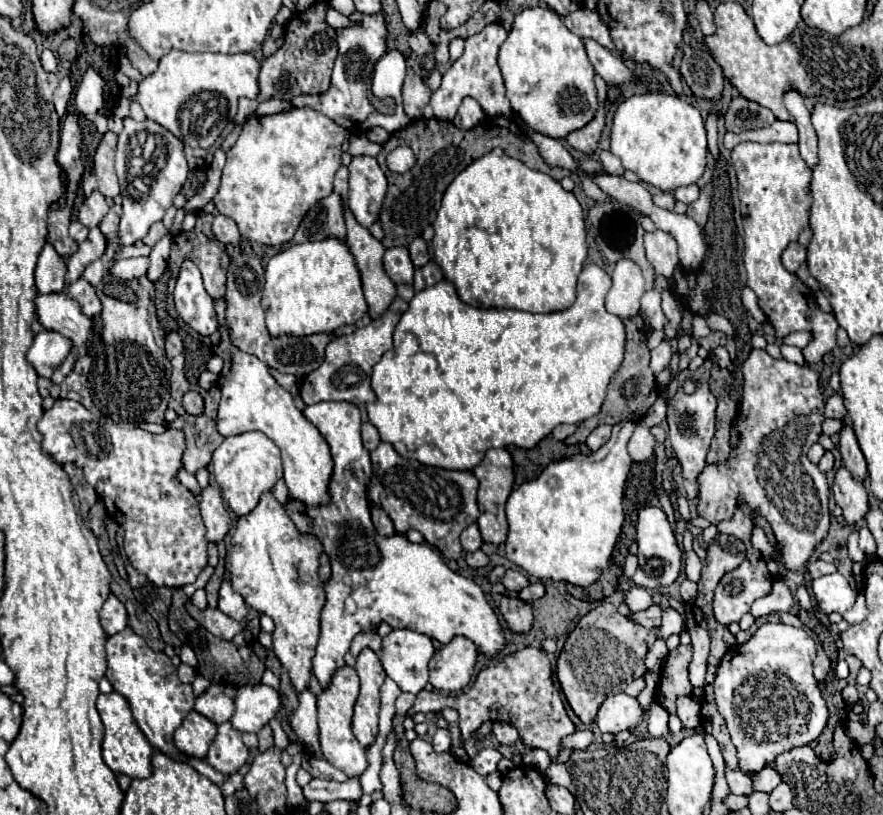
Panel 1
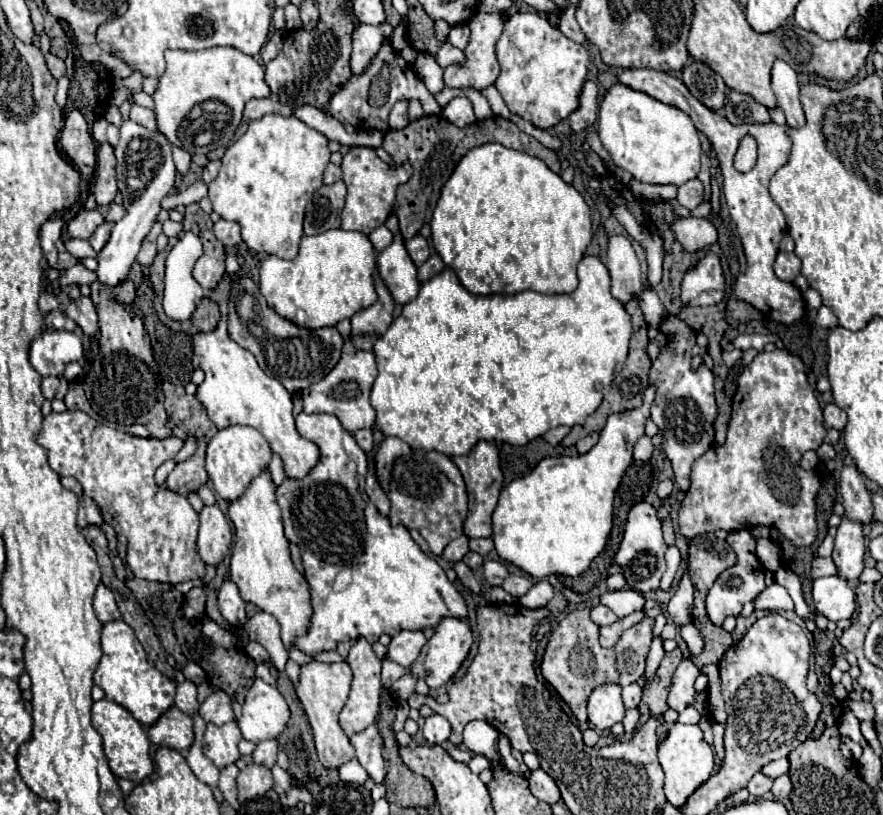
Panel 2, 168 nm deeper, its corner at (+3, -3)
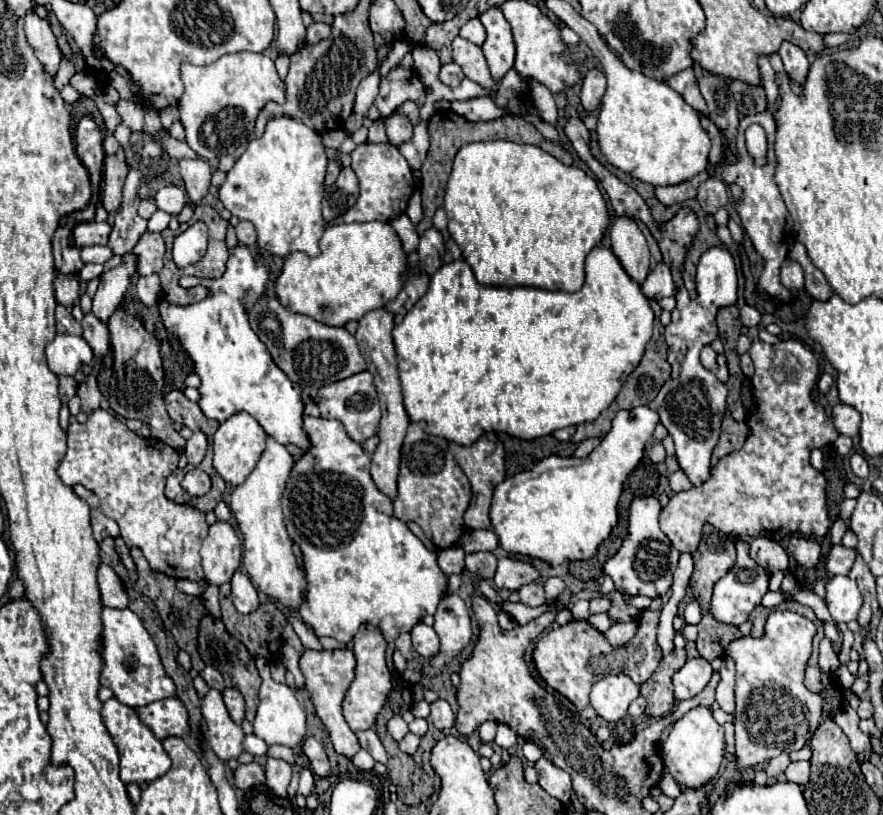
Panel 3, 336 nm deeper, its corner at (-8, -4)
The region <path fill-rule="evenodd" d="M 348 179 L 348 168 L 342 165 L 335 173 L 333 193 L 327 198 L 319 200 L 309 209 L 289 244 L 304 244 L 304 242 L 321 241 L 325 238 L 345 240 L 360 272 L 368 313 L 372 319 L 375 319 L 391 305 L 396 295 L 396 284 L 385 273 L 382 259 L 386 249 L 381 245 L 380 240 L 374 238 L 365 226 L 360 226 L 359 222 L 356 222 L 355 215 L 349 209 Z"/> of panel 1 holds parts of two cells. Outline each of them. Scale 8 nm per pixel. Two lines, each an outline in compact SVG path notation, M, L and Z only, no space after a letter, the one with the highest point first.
M342 165L335 173L333 182L333 193L341 197L344 221L346 225L346 243L347 247L351 251L351 255L355 260L357 269L360 272L360 278L362 283L362 290L364 293L365 301L367 301L368 313L372 319L379 317L388 306L391 305L393 298L396 295L396 284L391 281L389 276L385 273L383 266L383 255L385 248L381 245L380 240L374 238L371 232L365 226L360 226L359 222L356 222L355 215L351 213L348 205L348 168Z
M335 193L316 202L305 214L290 245L321 241L325 238L346 239L346 225L341 197Z

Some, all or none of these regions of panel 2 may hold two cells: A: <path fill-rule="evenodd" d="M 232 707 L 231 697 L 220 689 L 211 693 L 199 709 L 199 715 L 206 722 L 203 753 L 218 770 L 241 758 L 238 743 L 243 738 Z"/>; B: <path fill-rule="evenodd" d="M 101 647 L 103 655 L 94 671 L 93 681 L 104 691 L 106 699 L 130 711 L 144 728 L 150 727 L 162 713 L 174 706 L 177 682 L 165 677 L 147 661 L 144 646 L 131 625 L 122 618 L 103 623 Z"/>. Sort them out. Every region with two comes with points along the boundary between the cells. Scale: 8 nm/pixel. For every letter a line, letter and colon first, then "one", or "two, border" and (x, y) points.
A: two, border (233, 720), (219, 725), (209, 721), (206, 722)
B: one

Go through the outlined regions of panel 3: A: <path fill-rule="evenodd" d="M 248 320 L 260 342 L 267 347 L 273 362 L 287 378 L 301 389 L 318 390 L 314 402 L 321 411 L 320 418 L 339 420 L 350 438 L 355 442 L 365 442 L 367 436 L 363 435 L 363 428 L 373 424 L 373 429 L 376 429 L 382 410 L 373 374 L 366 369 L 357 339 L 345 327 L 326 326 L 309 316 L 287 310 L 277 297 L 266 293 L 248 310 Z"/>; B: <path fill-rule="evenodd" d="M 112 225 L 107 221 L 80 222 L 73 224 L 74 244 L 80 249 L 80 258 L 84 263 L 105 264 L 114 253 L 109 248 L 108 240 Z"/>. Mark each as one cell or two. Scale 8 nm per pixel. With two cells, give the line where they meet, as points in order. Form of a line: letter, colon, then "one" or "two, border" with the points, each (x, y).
A: two, border (366, 369), (357, 371), (317, 389)
B: two, border (107, 245), (85, 245), (80, 249)

